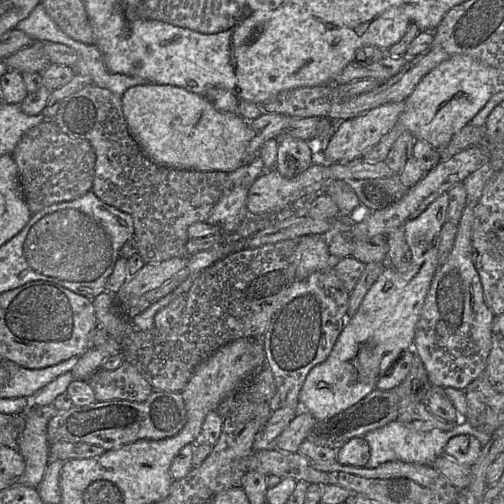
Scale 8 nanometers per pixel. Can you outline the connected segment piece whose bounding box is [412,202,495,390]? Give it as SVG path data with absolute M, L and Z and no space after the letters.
M477 202L468 203L446 262L436 271L415 328L412 349L428 373L431 385L464 390L485 371L492 347L495 315L485 302L479 274L473 262L472 228Z

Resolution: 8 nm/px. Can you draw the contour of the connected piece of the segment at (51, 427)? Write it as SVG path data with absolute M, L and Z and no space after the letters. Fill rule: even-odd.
M154 390L144 402L129 400L108 400L94 402L87 406L74 406L64 412L54 412L48 423L47 439L49 446L53 443L83 442L101 446L106 451L139 439L159 440L176 435L186 424L187 412L181 392Z

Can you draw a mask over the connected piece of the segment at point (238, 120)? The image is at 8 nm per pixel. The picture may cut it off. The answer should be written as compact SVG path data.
M138 85L125 91L122 109L141 152L159 166L230 173L252 161L246 153L253 136L249 122L239 114L218 111L204 95L173 85Z

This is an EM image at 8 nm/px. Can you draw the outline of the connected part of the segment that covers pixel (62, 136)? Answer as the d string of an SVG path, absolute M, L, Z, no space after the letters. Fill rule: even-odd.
M44 121L26 132L12 156L33 215L48 206L80 198L92 189L96 160L93 147L85 139L68 136L54 121Z

